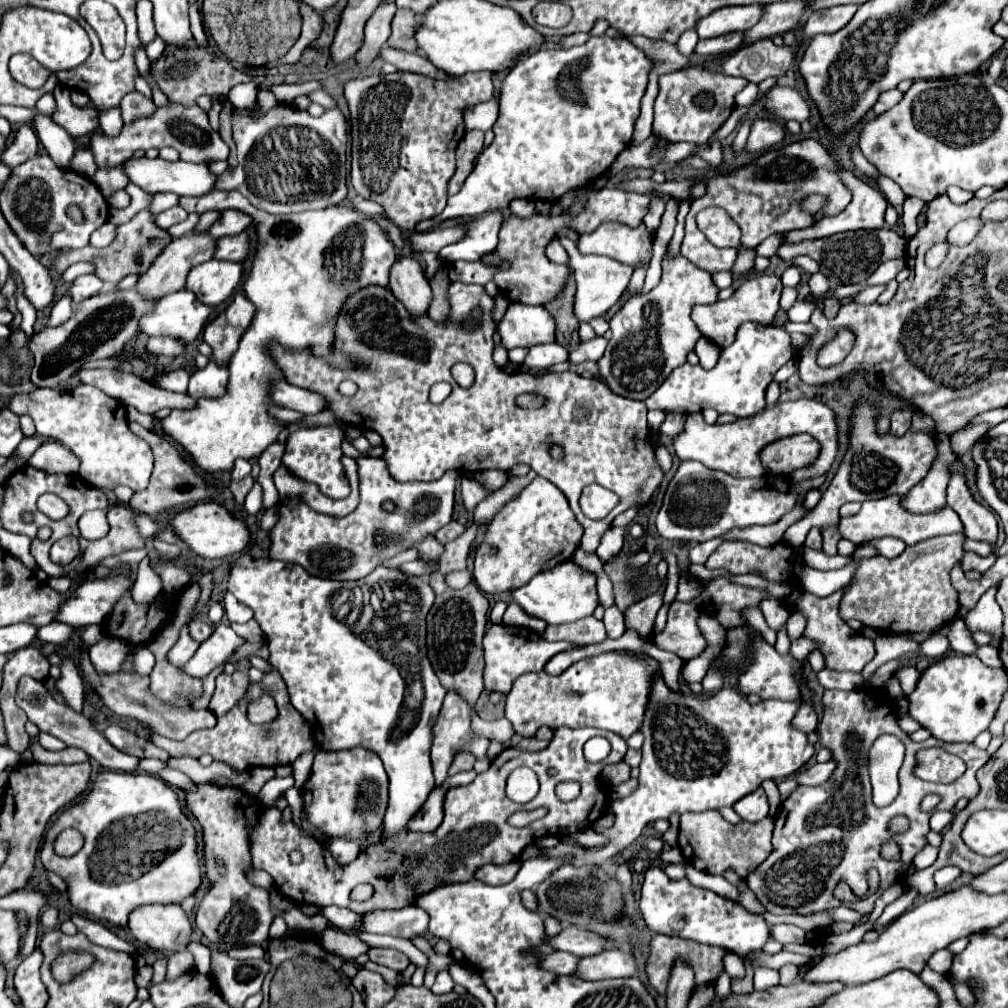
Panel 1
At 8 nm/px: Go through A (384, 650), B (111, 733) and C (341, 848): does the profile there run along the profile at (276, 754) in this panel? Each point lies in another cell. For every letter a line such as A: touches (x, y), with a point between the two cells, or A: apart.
A: touches (294, 707)
B: touches (159, 747)
C: apart

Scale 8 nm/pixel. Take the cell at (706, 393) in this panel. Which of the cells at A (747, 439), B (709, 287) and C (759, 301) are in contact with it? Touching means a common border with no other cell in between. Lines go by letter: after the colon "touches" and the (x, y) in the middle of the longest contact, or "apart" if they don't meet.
A: touches (754, 414)
B: touches (666, 379)
C: touches (741, 325)

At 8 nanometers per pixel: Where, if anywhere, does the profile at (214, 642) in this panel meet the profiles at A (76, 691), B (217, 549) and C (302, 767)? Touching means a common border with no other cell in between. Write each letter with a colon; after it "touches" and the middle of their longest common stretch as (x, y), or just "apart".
A: apart
B: apart
C: apart

